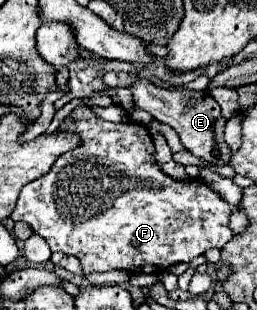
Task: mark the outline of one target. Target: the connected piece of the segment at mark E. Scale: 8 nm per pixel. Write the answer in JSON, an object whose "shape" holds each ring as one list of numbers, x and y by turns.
{"shape":[[136,78,128,86,128,90,132,92,134,106,140,108,140,110,146,110,148,114,152,114,152,118,156,118,158,122,172,126,178,132,180,142,194,156,200,156,200,158,204,158,212,164,228,164,230,148,224,142,226,118,222,116,218,102,208,92,196,92,196,90,188,90,188,88,168,90,168,88,154,86,152,82,148,82,144,78]]}

